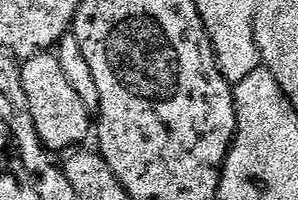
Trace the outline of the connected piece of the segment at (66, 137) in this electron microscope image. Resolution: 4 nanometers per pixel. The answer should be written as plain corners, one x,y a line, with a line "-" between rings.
39,52
30,55
28,61
21,65
20,79
23,80
23,90
26,109
33,118
36,132
48,151
52,153
67,149
69,146
83,141
89,132
89,118
86,112
67,96
62,96
61,86
57,82
60,77
59,59
49,52

